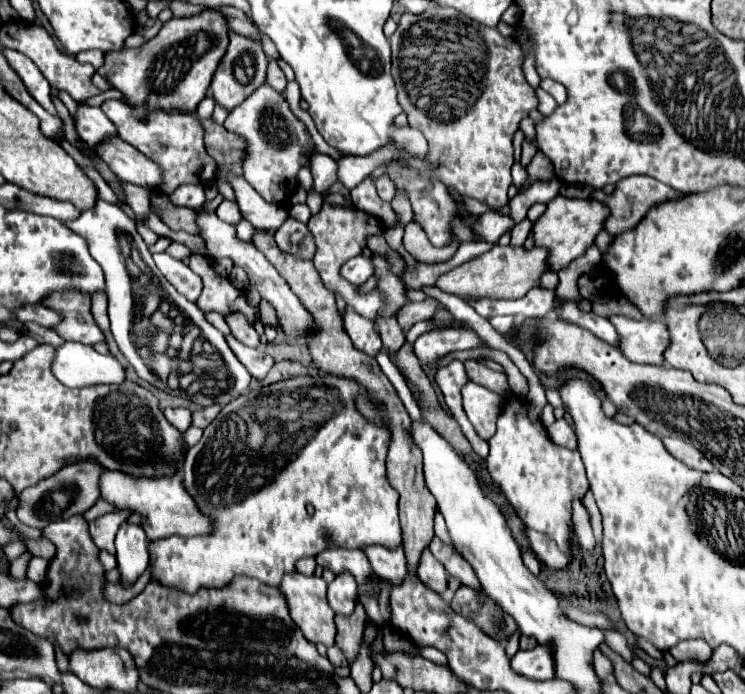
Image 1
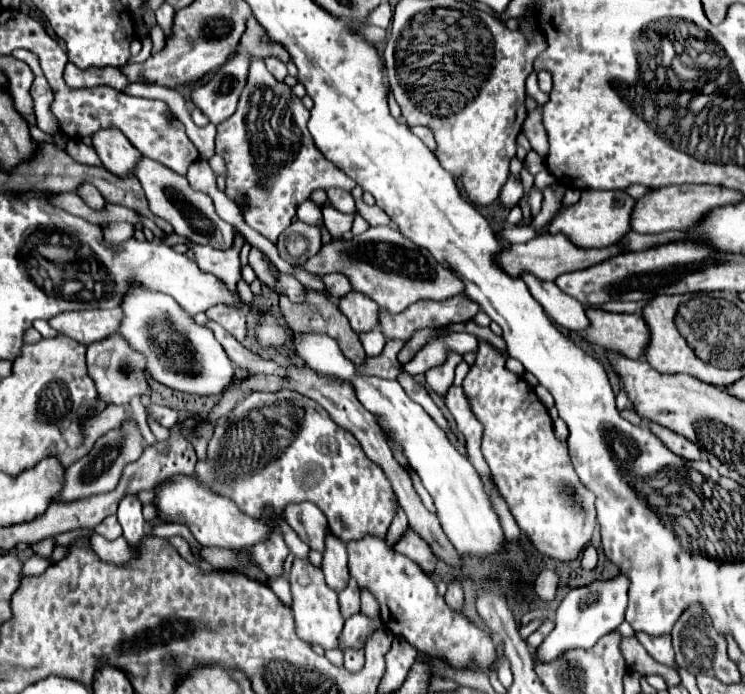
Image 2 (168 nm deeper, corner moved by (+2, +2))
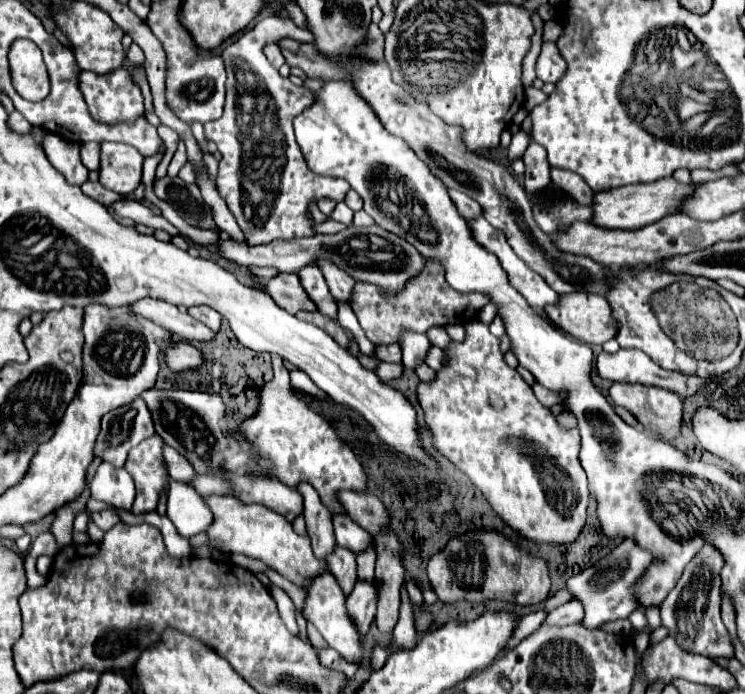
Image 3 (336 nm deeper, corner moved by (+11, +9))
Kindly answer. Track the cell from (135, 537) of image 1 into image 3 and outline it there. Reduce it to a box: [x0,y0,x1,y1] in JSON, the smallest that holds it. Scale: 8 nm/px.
[90,461,134,511]

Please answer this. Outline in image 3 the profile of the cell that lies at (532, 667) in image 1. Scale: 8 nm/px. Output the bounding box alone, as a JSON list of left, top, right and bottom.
[568,539,658,629]

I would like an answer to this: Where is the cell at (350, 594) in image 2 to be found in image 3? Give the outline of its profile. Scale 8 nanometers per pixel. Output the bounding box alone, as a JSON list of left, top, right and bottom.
[326,547,358,595]

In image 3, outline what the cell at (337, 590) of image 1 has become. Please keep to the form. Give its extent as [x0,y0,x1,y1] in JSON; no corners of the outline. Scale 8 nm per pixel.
[296,483,336,559]

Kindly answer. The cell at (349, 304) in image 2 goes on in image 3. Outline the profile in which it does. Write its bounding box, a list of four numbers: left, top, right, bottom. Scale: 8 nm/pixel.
[316,259,354,299]

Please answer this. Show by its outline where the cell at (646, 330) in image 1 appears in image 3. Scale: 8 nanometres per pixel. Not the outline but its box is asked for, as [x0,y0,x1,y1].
[544,295,616,345]

